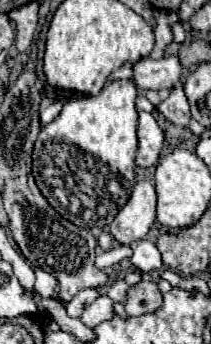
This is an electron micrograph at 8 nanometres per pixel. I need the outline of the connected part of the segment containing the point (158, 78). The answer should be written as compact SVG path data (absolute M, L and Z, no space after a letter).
M163 57L163 59L139 59L133 65L133 83L141 89L171 89L181 81L183 67L179 63L179 57Z

